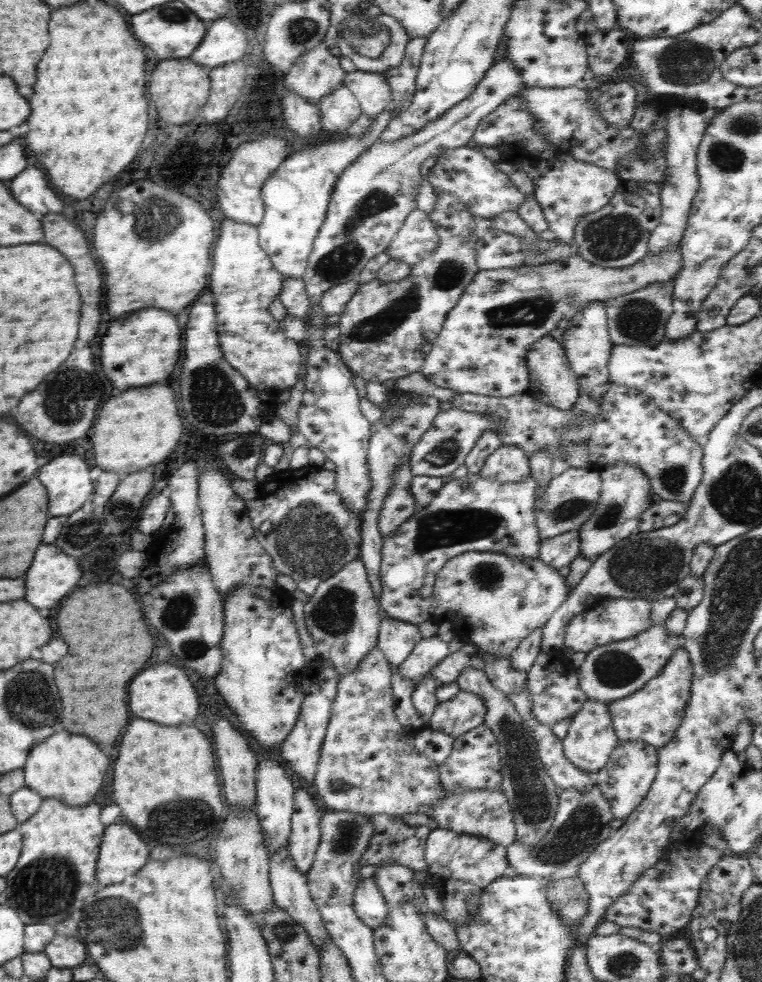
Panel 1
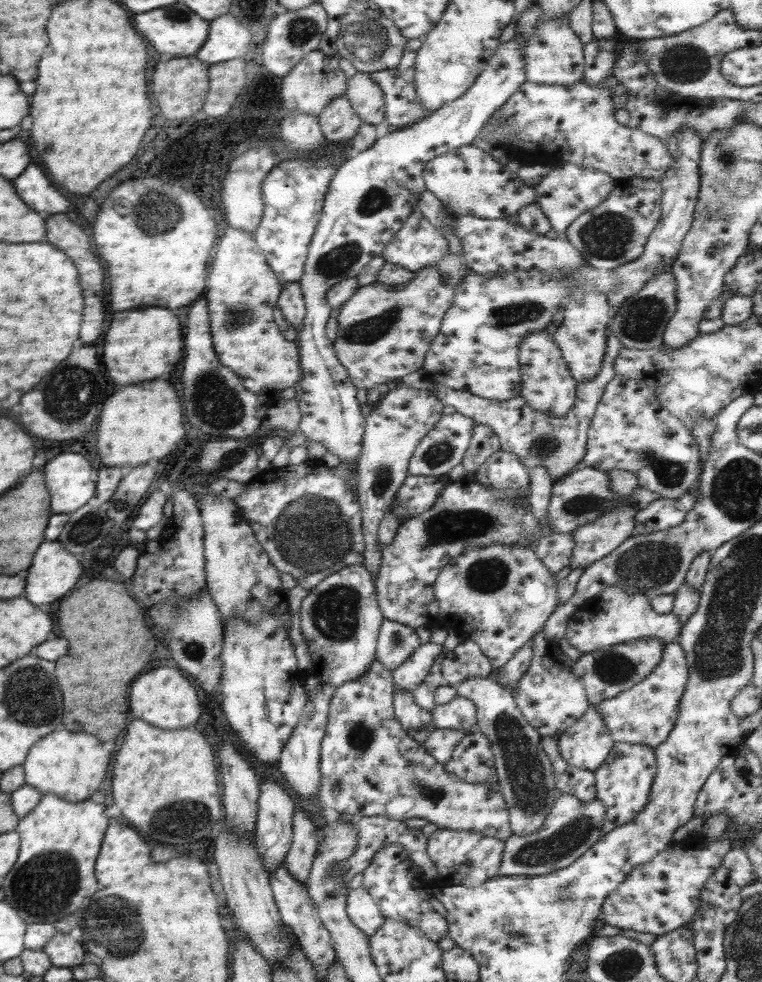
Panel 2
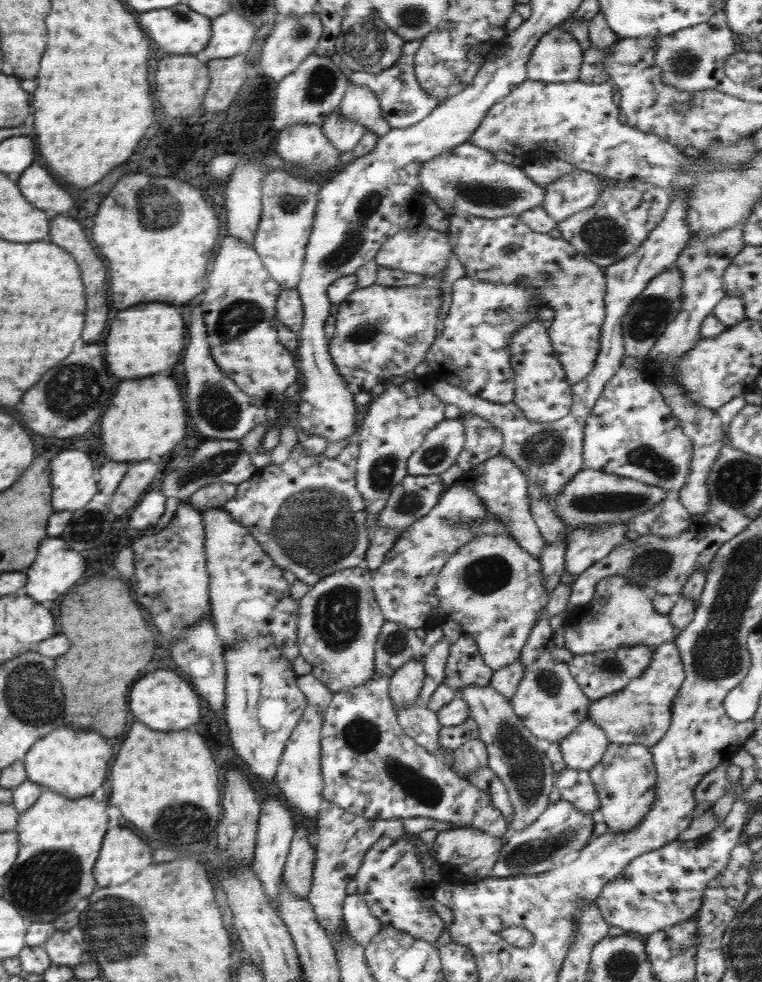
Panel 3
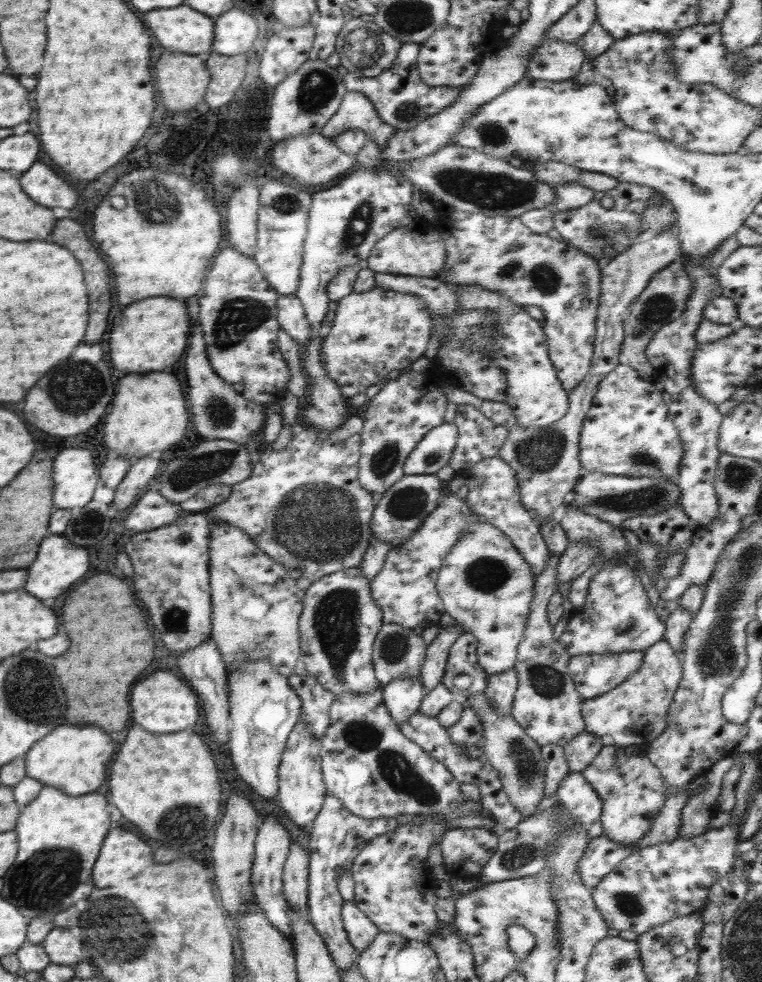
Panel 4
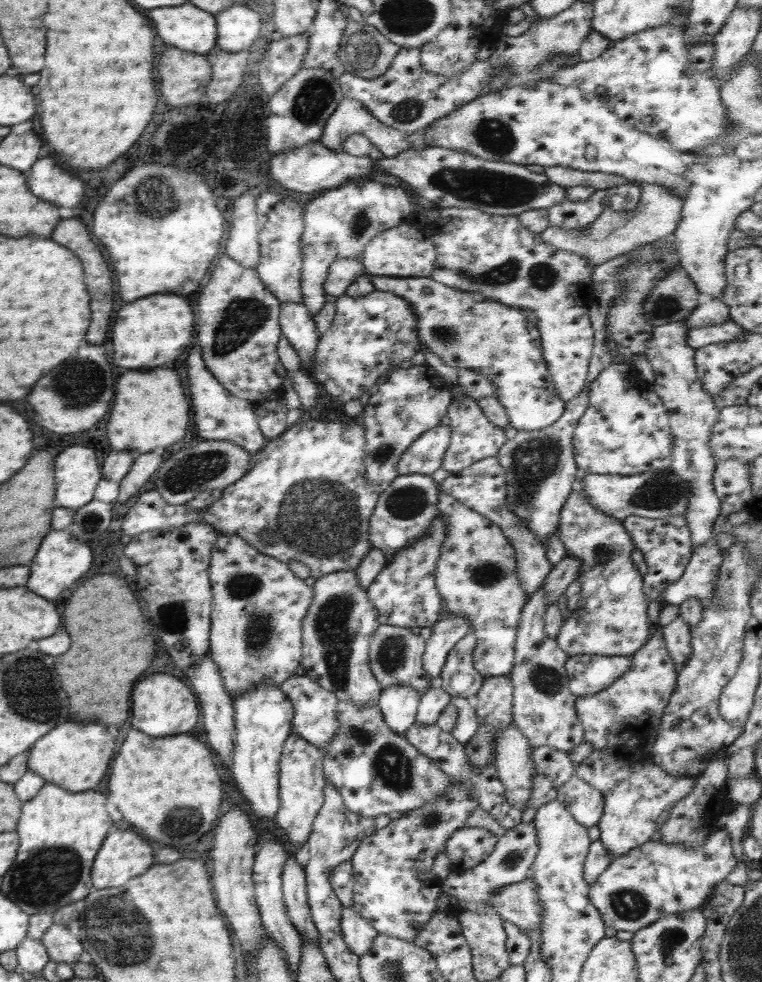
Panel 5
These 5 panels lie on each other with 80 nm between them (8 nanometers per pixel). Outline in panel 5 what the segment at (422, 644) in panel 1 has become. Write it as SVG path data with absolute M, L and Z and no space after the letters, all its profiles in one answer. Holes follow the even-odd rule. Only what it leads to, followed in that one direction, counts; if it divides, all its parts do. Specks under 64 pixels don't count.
M402 684L381 689L378 705L384 722L396 734L405 736L405 732L416 721L420 698L417 690Z

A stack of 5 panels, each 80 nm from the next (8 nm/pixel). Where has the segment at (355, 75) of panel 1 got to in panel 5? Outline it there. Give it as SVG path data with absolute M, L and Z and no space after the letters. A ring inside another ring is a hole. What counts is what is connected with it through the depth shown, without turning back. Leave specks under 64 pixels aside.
M343 98L341 103L336 107L336 110L328 117L319 141L330 150L342 152L345 139L352 134L363 135L382 156L388 158L399 155L400 152L411 148L405 133L386 124L382 124L377 118L374 118L373 114L368 112L368 109L361 102L353 98Z

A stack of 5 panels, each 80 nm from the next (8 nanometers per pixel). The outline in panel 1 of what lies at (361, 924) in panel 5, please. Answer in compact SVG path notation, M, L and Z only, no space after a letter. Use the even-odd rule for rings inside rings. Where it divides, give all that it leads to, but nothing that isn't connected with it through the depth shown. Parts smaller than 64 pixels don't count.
M373 878L360 880L354 892L354 911L372 931L382 926L389 914L388 903Z

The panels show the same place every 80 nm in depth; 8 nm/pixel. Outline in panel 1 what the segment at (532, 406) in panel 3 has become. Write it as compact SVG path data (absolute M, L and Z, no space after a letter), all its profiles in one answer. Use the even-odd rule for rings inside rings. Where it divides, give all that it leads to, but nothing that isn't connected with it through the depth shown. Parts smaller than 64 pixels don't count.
M550 335L543 336L532 343L526 353L525 363L528 367L529 387L526 392L541 392L540 401L562 411L570 410L579 397L579 385L576 373L571 369L564 347Z

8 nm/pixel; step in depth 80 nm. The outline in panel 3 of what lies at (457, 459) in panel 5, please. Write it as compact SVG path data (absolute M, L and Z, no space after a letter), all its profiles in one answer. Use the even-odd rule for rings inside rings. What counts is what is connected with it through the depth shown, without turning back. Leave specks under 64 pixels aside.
M460 416L460 418L464 422L466 440L464 440L464 450L456 460L456 464L462 470L472 470L488 458L501 453L503 438L502 434L494 428L494 424L476 416Z

